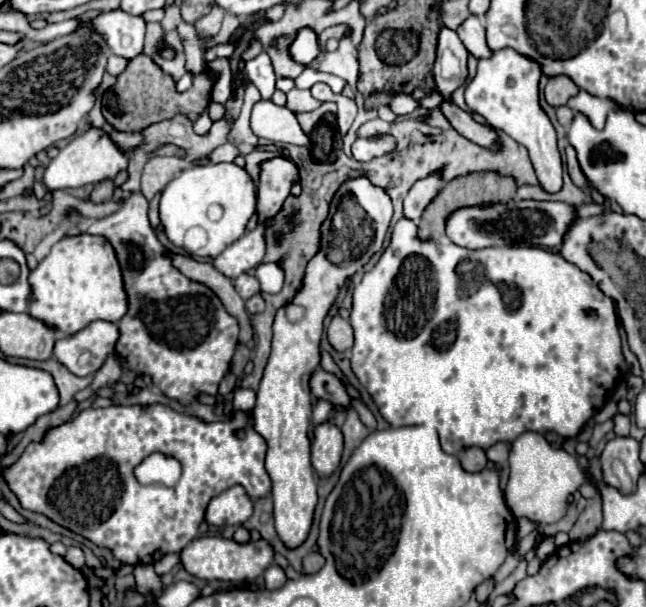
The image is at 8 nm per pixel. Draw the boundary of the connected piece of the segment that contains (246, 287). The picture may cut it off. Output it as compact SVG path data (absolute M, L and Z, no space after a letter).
M240 274L240 276L234 280L234 288L236 288L236 292L238 292L244 300L248 300L250 296L254 296L254 294L260 292L260 284L258 284L258 280L256 280L252 274Z

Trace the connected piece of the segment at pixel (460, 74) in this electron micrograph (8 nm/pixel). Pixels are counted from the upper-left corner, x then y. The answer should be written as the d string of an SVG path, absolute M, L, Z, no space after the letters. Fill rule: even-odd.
M440 24L438 46L436 46L436 62L434 62L434 80L436 88L450 96L458 86L462 86L468 78L466 70L468 50L460 42L458 34L444 24Z

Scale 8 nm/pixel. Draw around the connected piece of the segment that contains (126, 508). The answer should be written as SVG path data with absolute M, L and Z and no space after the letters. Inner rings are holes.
M150 404L146 408L88 408L60 428L48 430L40 444L28 444L20 460L4 470L4 478L26 510L42 512L56 524L88 538L96 546L108 548L126 564L152 564L158 550L162 550L162 556L180 552L194 540L208 502L222 490L240 484L250 500L260 500L270 494L272 480L264 468L266 448L266 440L252 426L250 412L236 410L230 420L204 422L196 416L174 412L164 404ZM240 430L244 432L244 438L238 438ZM152 452L162 452L182 464L182 478L176 486L142 486L136 480L134 468Z

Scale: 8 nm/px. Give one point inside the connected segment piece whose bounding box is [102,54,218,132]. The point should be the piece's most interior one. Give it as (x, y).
(144, 94)

